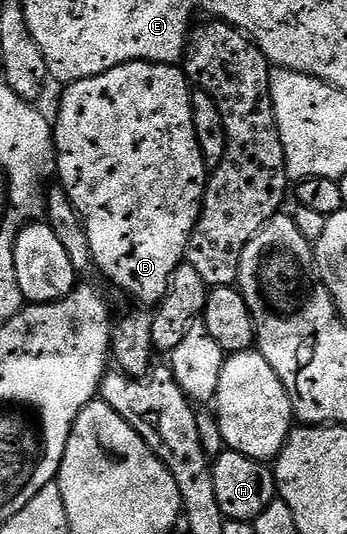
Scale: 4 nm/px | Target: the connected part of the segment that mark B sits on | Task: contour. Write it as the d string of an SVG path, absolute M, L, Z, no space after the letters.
M129 62L120 64L108 72L100 72L100 76L85 78L79 82L69 83L65 87L62 99L58 102L58 119L52 122L54 132L54 152L56 155L56 178L63 190L72 200L76 212L82 218L84 228L88 232L88 244L93 265L114 286L119 286L126 294L131 294L138 304L157 304L162 301L170 287L170 278L178 266L183 265L188 240L198 223L202 211L202 197L206 191L208 169L204 156L201 155L200 144L197 143L196 128L193 127L191 83L186 77L185 69L177 65L165 66L162 62Z

